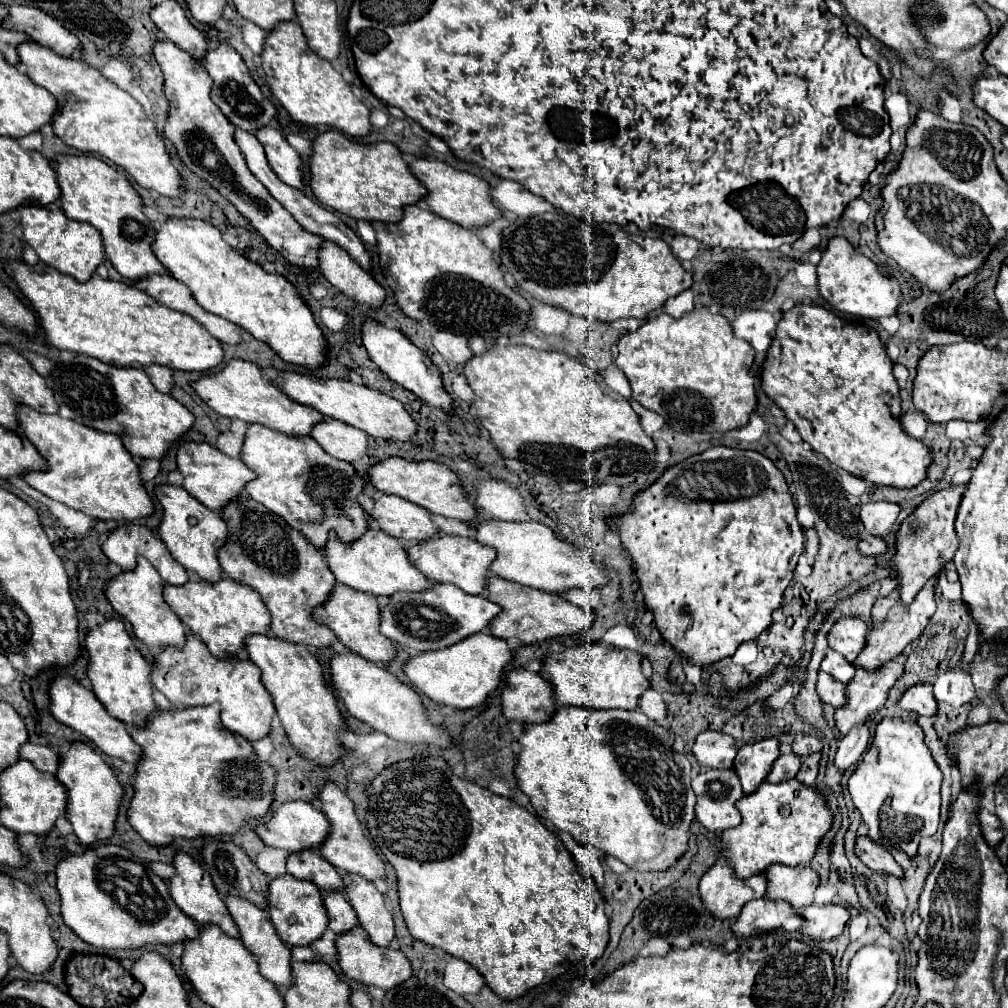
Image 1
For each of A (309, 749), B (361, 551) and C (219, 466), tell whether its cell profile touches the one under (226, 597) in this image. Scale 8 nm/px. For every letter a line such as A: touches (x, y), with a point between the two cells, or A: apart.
A: touches (250, 635)
B: apart
C: apart

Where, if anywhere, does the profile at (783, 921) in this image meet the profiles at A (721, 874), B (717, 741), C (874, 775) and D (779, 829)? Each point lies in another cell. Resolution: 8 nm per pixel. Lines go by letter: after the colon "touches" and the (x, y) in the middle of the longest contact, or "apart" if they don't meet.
A: touches (744, 905)
B: apart
C: apart
D: apart

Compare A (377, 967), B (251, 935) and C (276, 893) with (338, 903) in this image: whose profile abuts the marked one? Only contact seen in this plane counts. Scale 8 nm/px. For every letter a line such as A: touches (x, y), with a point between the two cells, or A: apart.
A: touches (347, 930)
B: apart
C: touches (325, 909)

